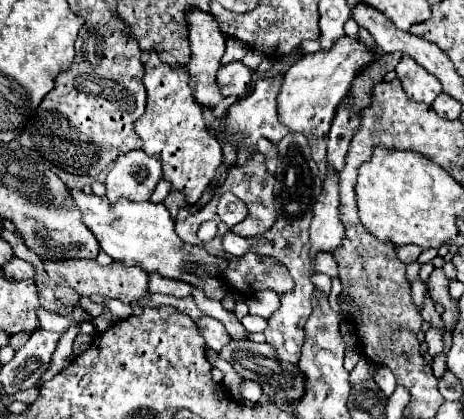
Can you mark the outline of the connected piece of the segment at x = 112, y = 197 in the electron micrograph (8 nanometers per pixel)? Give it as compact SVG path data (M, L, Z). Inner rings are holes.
M131 150L127 154L121 154L107 174L107 198L109 202L117 202L119 198L145 202L151 198L159 180L159 156L147 156L143 150Z

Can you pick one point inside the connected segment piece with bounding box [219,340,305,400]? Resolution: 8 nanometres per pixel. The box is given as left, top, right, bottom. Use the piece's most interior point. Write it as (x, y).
(258, 362)

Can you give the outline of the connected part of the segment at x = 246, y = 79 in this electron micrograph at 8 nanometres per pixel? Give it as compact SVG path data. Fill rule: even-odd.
M237 60L221 66L217 74L217 86L221 88L223 96L243 96L249 92L251 78L253 78L253 70Z

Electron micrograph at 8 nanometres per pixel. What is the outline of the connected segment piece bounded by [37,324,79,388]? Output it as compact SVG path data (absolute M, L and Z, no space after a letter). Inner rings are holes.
M77 324L75 326L71 326L65 334L63 334L63 338L59 340L59 346L57 346L57 350L55 350L55 354L53 354L53 360L51 360L51 366L49 366L49 370L43 374L43 378L39 378L39 382L37 382L37 388L43 384L43 382L47 382L47 378L53 378L55 374L59 374L61 370L65 370L69 364L71 364L71 356L73 356L73 340L75 340L75 336L79 334L79 328L77 328Z

